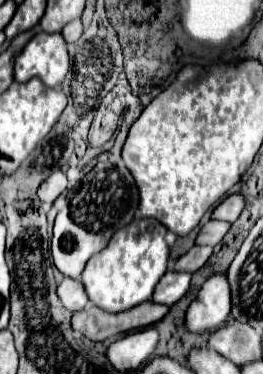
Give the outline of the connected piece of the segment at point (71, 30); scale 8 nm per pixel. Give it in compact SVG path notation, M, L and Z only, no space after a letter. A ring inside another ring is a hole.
M79 19L79 21L67 23L67 25L63 27L61 35L63 35L63 39L65 39L67 43L75 43L75 41L81 37L81 31L83 31L83 27L81 27L81 19Z

